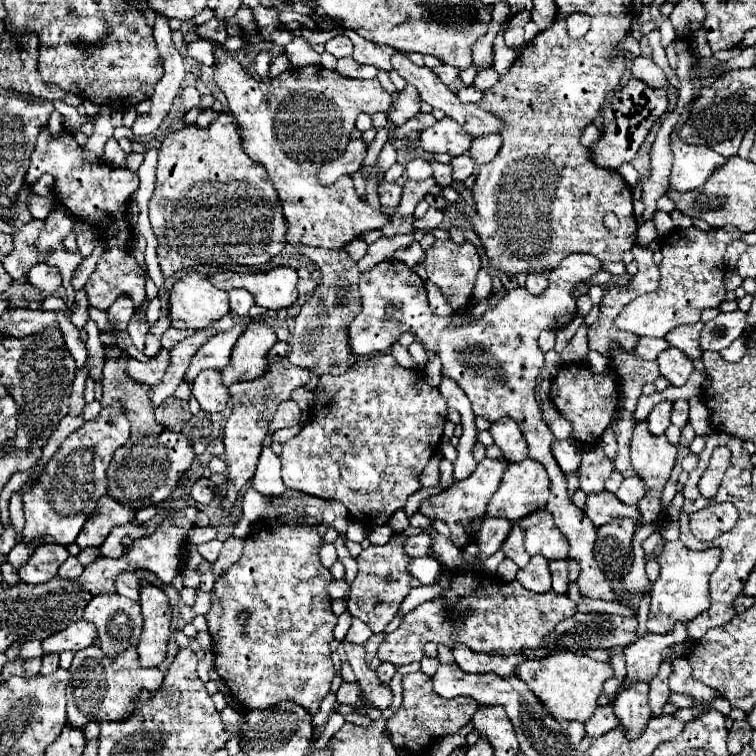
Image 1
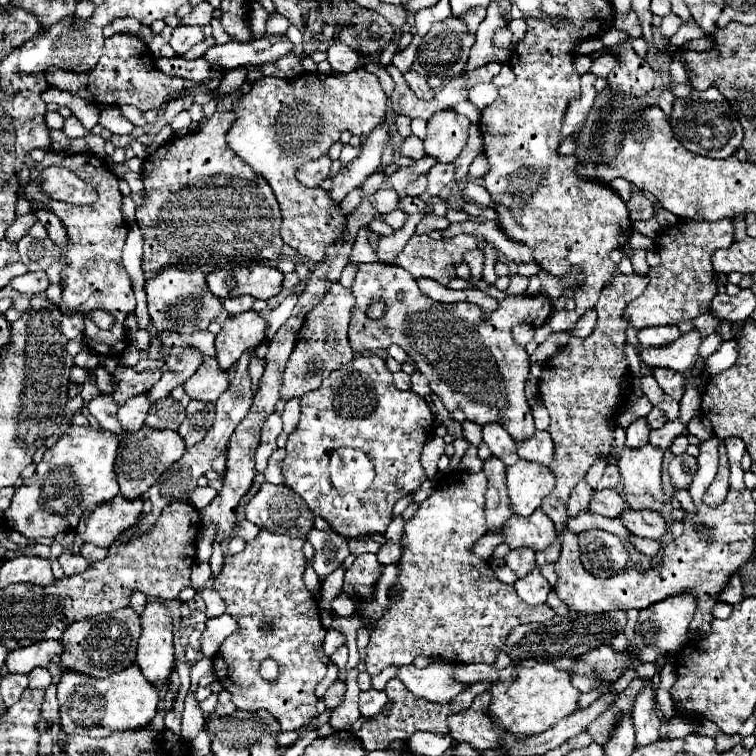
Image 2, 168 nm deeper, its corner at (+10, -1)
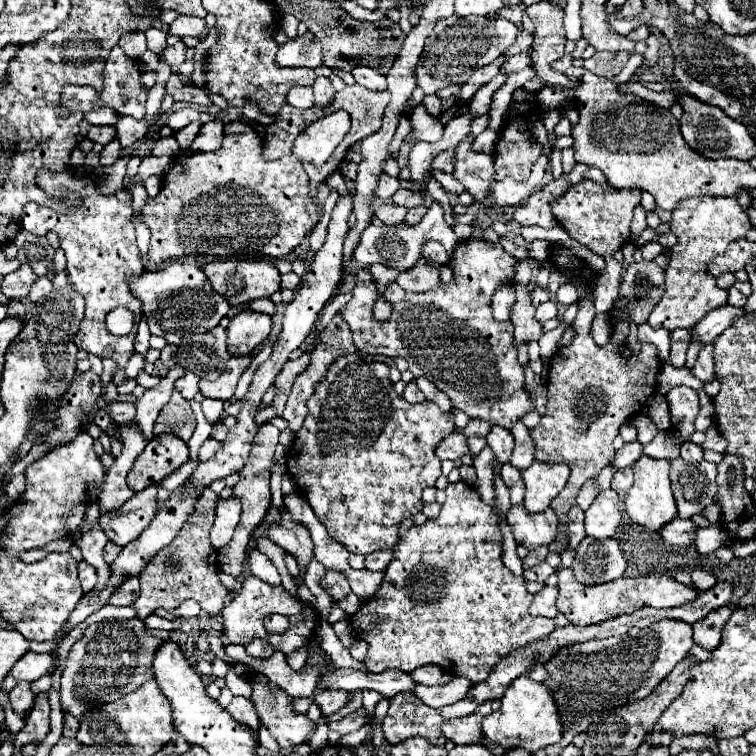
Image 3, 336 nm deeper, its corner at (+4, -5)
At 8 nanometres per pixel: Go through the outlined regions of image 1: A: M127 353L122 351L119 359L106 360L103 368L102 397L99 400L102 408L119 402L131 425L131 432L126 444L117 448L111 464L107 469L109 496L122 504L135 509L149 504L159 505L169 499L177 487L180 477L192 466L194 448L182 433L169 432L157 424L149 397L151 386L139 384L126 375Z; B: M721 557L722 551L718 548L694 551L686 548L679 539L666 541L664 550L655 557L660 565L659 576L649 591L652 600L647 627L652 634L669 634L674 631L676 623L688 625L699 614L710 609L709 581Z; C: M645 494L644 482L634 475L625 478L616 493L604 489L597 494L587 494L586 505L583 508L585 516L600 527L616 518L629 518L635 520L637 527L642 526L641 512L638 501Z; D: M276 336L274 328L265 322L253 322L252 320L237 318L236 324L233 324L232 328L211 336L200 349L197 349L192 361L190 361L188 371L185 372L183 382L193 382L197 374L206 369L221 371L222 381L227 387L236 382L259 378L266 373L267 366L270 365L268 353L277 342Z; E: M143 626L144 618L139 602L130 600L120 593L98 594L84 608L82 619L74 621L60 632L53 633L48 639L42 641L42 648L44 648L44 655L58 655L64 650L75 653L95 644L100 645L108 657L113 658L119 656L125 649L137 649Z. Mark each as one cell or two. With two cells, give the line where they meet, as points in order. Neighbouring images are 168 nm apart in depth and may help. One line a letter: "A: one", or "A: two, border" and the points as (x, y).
A: one
B: one
C: two, border (615, 493), (615, 497), (623, 503), (637, 505)
D: two, border (249, 321), (239, 334), (231, 349), (229, 360), (221, 370)
E: two, border (82, 619), (86, 619), (95, 627), (96, 636), (94, 643)

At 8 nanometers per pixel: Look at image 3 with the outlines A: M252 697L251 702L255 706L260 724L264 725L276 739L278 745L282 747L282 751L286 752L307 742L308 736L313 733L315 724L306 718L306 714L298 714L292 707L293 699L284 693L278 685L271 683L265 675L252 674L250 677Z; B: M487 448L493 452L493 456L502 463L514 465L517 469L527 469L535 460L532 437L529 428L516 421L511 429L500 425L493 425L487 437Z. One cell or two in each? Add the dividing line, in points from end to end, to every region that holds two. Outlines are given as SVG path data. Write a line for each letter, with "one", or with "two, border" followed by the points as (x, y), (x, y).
A: one
B: two, border (509, 429), (514, 444), (508, 461)

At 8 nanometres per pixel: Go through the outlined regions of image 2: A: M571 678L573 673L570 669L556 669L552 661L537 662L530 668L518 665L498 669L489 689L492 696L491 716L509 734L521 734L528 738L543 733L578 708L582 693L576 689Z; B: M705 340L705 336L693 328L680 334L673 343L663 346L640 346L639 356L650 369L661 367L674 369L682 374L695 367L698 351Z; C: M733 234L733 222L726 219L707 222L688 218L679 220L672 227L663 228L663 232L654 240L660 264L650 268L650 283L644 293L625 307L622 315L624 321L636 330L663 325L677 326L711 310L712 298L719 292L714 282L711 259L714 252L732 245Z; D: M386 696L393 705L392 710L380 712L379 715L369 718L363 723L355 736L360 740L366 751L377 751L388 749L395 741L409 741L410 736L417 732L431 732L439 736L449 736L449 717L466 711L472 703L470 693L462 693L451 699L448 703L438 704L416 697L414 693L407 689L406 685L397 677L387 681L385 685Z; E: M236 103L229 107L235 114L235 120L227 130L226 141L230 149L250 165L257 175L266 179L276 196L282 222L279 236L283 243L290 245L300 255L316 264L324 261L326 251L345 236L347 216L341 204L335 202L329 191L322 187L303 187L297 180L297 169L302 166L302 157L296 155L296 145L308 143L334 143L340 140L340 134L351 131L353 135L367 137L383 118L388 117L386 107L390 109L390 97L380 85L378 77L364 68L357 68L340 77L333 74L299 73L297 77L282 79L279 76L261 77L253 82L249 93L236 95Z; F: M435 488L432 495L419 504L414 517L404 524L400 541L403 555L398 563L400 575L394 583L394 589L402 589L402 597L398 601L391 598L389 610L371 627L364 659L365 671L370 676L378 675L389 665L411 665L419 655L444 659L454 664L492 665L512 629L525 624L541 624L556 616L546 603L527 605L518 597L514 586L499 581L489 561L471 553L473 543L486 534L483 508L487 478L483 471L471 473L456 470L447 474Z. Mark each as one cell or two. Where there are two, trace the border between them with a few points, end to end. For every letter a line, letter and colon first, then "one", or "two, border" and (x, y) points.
A: one
B: one
C: one
D: one
E: one
F: one

